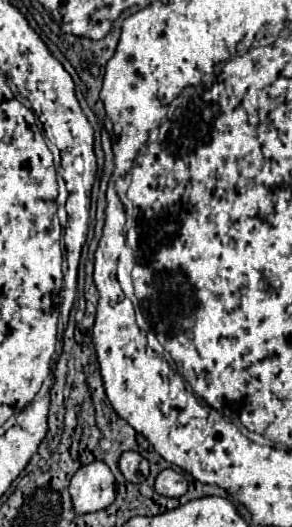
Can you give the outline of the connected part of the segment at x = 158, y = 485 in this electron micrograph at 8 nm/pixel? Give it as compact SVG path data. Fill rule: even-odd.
M163 469L155 479L155 491L165 497L181 497L187 491L187 479L175 469Z

